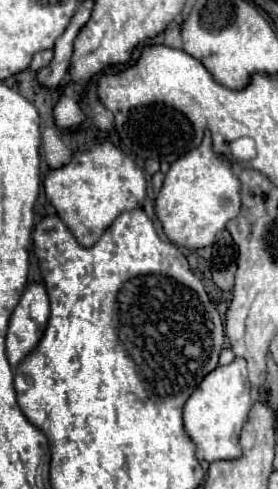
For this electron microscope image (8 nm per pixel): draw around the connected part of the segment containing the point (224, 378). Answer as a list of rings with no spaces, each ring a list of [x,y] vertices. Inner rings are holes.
[[[235,358],[231,364],[217,366],[213,374],[207,374],[197,390],[189,396],[183,408],[185,430],[191,440],[197,444],[199,460],[233,460],[241,458],[241,430],[249,420],[249,410],[253,408],[251,386],[247,378],[247,362],[243,358]]]

